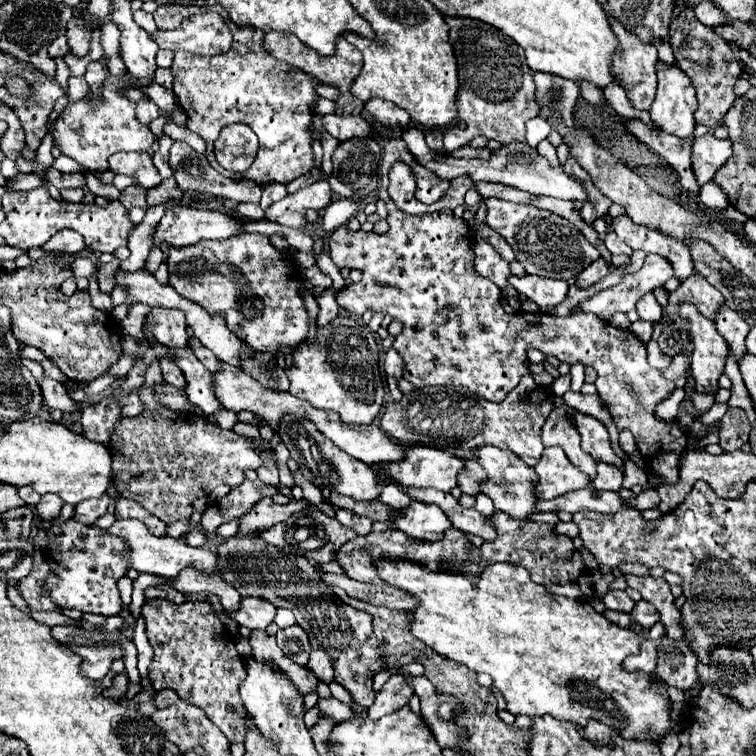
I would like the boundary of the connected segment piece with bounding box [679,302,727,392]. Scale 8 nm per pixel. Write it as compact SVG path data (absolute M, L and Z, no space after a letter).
M681 302L679 316L687 322L693 342L691 372L697 382L697 392L717 392L717 378L723 374L727 358L727 342L715 330L715 324L705 318L695 304Z

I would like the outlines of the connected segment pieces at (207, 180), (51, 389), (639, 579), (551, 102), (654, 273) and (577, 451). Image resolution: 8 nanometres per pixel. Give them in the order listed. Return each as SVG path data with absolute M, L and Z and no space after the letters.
M175 142L171 146L169 164L173 168L173 176L175 176L181 190L197 190L197 192L205 192L205 194L211 194L211 196L223 196L223 198L229 198L229 200L235 200L235 202L259 202L259 198L261 198L261 186L259 184L255 184L253 180L245 180L245 178L233 180L233 178L227 178L227 176L221 176L215 168L211 168L205 154L195 152L185 142Z
M45 378L41 382L41 392L45 396L45 402L51 406L51 408L59 408L67 414L75 414L79 412L79 406L71 400L71 396L67 394L65 386L57 380L51 380L51 378Z
M623 574L623 578L627 580L627 586L637 590L643 600L651 602L659 614L661 614L661 622L667 628L667 636L671 636L673 640L685 640L683 630L679 626L679 608L675 608L673 604L673 594L669 590L669 584L663 578L653 578L653 576L633 576L633 574Z
M535 72L535 100L539 104L539 116L547 120L553 114L573 126L573 106L579 98L579 86L573 80L563 80L561 76L551 76L543 72Z
M649 254L639 272L627 274L617 286L607 288L589 300L579 302L570 314L593 312L599 318L611 318L615 312L629 312L635 308L637 300L643 294L651 292L657 286L663 286L669 278L673 278L673 274L675 272L669 260L665 260L659 254Z
M563 412L549 414L549 418L543 424L541 436L543 436L545 446L561 446L573 466L585 472L591 480L595 478L595 460L581 450L579 434L575 432L575 426L571 424L571 420L563 416Z

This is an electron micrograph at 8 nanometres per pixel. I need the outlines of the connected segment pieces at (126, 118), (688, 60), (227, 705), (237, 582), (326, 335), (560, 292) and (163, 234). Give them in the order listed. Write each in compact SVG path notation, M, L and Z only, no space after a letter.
M109 76L103 84L103 106L97 110L91 110L87 104L87 98L81 98L75 104L67 104L59 116L59 120L55 122L55 138L53 142L59 144L61 152L73 160L77 160L81 166L89 168L91 172L105 172L107 170L107 158L115 152L145 152L153 146L155 136L151 134L151 130L147 126L143 126L141 122L137 122L135 118L135 104L129 102L121 90L129 88L129 86L147 86L151 84L151 80L135 80L129 78L127 82L121 82L119 78Z
M691 10L681 12L671 22L671 48L675 54L677 66L691 78L691 84L697 92L699 106L695 110L695 122L705 124L707 128L717 128L733 100L737 98L733 92L735 82L743 74L739 60L733 56L731 44L715 34L713 28L701 24Z
M163 598L147 600L141 614L153 646L153 662L149 664L151 686L155 690L175 690L181 700L199 706L225 732L229 742L243 742L245 726L241 718L247 716L247 710L239 696L239 684L245 676L245 660L237 654L225 624L207 608L207 602L191 600L181 606Z
M233 536L227 538L219 548L217 556L221 558L223 580L231 582L241 596L265 598L279 608L289 608L299 626L311 636L311 646L325 650L335 664L335 680L353 696L353 700L369 708L373 704L375 692L371 690L369 672L381 670L381 652L371 628L371 616L359 612L345 602L339 602L335 592L319 580L319 570L301 554L287 554L281 548L275 548L257 536Z
M341 308L327 326L319 328L315 342L303 342L291 352L293 366L287 368L287 378L291 380L289 392L315 408L335 410L343 422L371 424L385 400L381 354L383 348L369 326Z
M511 276L509 282L517 288L519 294L525 294L531 302L535 302L541 312L557 308L569 292L567 280L549 280L541 276Z
M175 206L165 212L153 238L157 246L161 242L167 242L169 246L191 246L201 240L227 240L231 236L239 236L243 234L243 228L245 228L245 220L233 218L217 210L201 210L195 206Z

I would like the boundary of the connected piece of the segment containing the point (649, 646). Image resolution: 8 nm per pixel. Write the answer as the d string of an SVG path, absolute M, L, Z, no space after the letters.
M645 640L639 648L639 654L625 658L623 668L627 668L627 672L653 674L655 672L655 660L657 660L657 644L659 644L659 640Z

